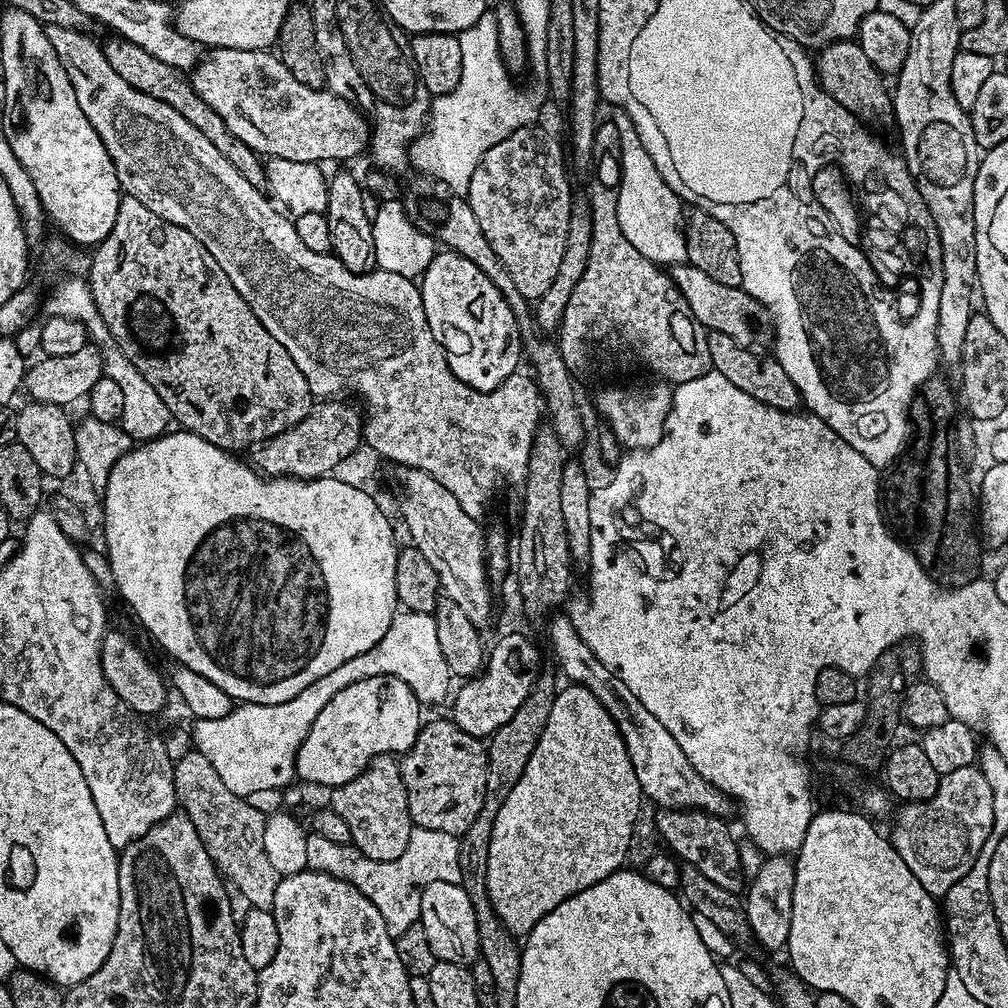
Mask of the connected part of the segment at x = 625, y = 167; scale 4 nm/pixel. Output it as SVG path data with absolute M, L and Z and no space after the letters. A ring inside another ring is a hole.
M619 106L613 107L611 111L610 119L614 126L618 126L618 138L622 146L622 174L620 187L616 189L618 226L622 226L622 234L626 234L630 246L634 246L638 254L661 266L683 264L688 255L682 227L682 201L668 185L666 178L662 178L660 168L654 166L652 153L646 150L646 146L642 146L642 138L627 112Z

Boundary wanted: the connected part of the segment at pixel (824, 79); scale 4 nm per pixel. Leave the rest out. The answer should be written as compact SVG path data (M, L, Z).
M839 40L833 44L826 45L819 49L814 60L814 74L824 92L830 98L836 100L837 104L847 109L859 121L865 120L865 125L884 124L893 119L892 114L892 93L889 85L884 85L885 77L862 54L862 46L855 40Z

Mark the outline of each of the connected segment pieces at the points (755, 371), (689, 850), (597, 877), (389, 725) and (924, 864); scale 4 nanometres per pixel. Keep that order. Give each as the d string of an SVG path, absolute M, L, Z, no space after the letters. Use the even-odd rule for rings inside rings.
M708 332L708 345L711 371L717 376L726 378L726 382L731 382L733 386L738 386L738 390L742 390L742 394L746 394L749 400L762 402L765 408L777 408L782 414L795 413L801 407L798 386L790 382L790 374L782 370L775 355L759 356L759 351L743 348L738 342L734 342L734 338L717 332Z
M665 808L659 815L656 828L660 831L661 838L669 844L667 847L683 863L702 870L702 874L706 874L710 882L722 886L722 890L739 893L745 887L746 876L744 880L740 848L721 817L711 816L709 812L693 812L691 808Z
M569 683L568 688L561 687L550 706L550 718L546 722L546 730L542 730L542 738L538 738L538 746L534 746L534 754L530 754L530 762L526 762L526 770L522 770L522 778L514 782L514 790L506 794L506 802L502 802L502 810L498 810L498 818L494 818L494 830L490 834L490 846L486 858L486 882L490 902L498 914L504 929L517 938L527 937L528 932L550 910L554 910L562 902L566 902L574 894L602 882L610 874L621 871L625 867L624 859L628 856L628 847L632 844L632 835L636 832L636 819L640 816L640 800L642 793L638 786L638 778L634 775L634 766L630 766L630 754L626 750L626 742L610 716L606 706L580 684Z
M375 676L346 686L315 718L304 740L308 760L296 761L297 777L331 790L350 782L376 756L407 752L422 727L420 711L422 705L410 686L393 676Z
M973 766L954 770L950 774L940 777L938 794L934 798L922 802L907 802L899 805L896 812L896 821L892 824L890 839L898 850L902 862L910 866L910 874L922 882L931 896L942 898L974 866L978 854L984 844L989 843L994 826L994 794L990 794L990 782L986 782L986 774L980 772L979 767Z

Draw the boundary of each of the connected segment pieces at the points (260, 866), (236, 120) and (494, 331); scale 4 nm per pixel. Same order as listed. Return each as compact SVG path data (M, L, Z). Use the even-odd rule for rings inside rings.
M191 750L180 760L175 761L172 773L176 787L176 803L190 818L190 822L194 822L198 838L202 838L202 846L206 846L206 854L210 854L221 876L233 889L236 887L249 900L247 903L251 907L271 909L274 890L278 890L281 876L278 870L274 870L274 866L270 866L270 861L266 859L266 850L262 850L262 830L266 816L248 805L245 797L234 794L234 790L228 789L222 778L218 778L214 766L210 766L210 762L206 762L204 755L198 751Z
M214 48L207 54L205 60L203 57L191 69L194 90L218 110L218 118L226 122L226 130L234 138L242 138L261 157L316 164L320 160L352 160L369 147L369 121L351 99L302 86L286 70L279 55L268 50L251 52L233 48Z
M451 250L437 251L418 283L426 322L444 347L453 374L479 392L493 392L510 379L520 360L522 364L522 341L514 314L498 286L470 258Z

